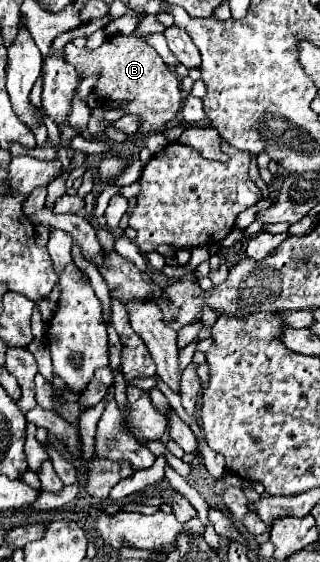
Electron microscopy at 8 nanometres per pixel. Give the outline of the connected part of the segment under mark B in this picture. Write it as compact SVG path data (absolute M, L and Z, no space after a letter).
M107 36L105 42L95 50L77 48L73 42L69 42L65 46L65 56L81 78L99 76L93 90L99 94L99 98L103 98L105 106L117 104L115 108L123 110L127 116L141 118L141 124L133 134L137 144L141 144L149 134L161 132L183 106L179 76L161 60L161 56L145 42L143 36Z

